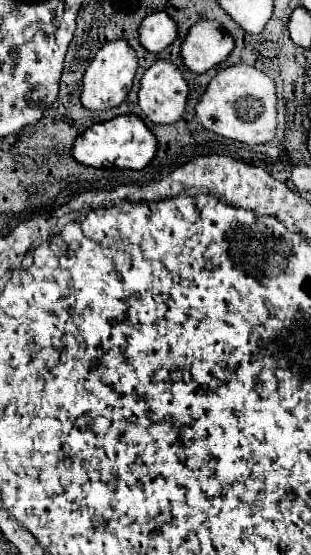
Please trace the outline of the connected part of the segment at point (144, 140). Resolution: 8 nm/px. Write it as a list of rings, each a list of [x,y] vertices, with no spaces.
[[[136,114],[128,116],[116,116],[108,122],[92,124],[86,132],[82,132],[76,142],[72,156],[88,166],[94,168],[128,168],[128,170],[142,170],[152,162],[152,158],[158,152],[158,138],[150,132],[150,128],[144,124],[144,120]]]

